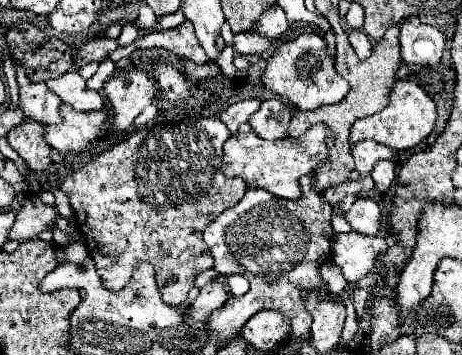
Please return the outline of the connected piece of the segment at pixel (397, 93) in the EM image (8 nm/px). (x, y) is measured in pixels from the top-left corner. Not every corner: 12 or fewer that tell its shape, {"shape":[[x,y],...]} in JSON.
{"shape":[[396,81],[388,107],[352,125],[350,145],[374,139],[396,151],[432,133],[436,105]]}

